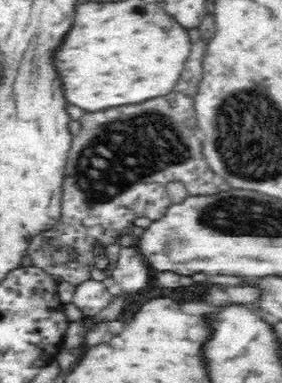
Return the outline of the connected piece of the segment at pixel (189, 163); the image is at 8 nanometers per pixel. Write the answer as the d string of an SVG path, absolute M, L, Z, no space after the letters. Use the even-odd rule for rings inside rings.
M169 94L161 102L145 102L145 106L123 106L121 110L101 110L85 114L81 118L81 134L73 137L72 149L68 156L67 176L63 182L63 216L55 228L46 230L29 246L32 266L47 271L52 276L60 276L73 285L90 279L89 248L96 240L103 240L105 245L116 243L119 234L133 223L135 218L149 218L156 221L163 218L171 206L171 199L165 191L168 182L182 182L188 189L189 196L212 195L219 192L221 177L211 172L202 160L201 135L198 132L194 116L193 102L183 94ZM64 243L73 247L84 256L86 261L67 262L59 267L51 262L51 246Z

